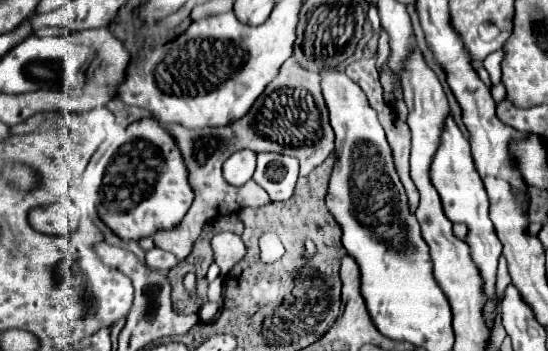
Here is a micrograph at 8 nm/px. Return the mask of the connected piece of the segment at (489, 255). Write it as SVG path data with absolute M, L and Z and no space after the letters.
M449 116L445 122L445 130L443 130L443 138L441 138L441 146L433 158L431 164L431 182L437 188L441 202L443 202L443 210L445 216L451 222L459 222L467 226L467 236L465 242L469 242L469 250L471 250L471 258L473 264L477 266L481 280L483 280L483 290L485 290L485 326L489 332L493 332L495 328L495 320L497 320L497 292L495 292L495 276L497 276L497 260L501 256L501 242L495 234L493 222L489 218L489 200L487 200L487 192L485 186L475 170L473 158L471 158L471 150L469 150L469 142L467 138L461 134L461 130L457 128L457 124L453 122L453 118Z

